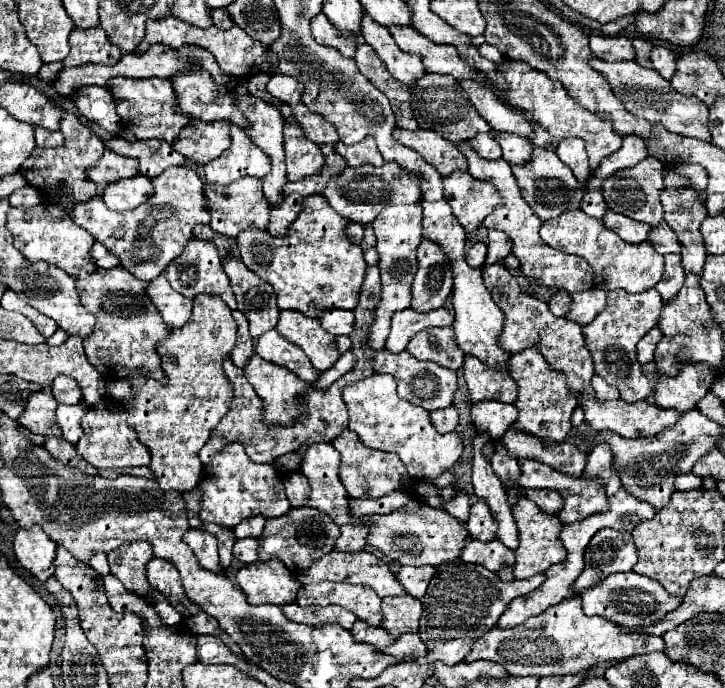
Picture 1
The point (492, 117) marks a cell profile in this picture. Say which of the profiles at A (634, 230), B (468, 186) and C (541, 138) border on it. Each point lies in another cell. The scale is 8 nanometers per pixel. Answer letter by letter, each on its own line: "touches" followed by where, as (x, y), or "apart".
A: apart
B: apart
C: touches (533, 130)

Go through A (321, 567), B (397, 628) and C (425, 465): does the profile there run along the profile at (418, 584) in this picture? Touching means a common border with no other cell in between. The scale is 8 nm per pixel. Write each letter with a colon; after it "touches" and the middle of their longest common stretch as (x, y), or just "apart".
A: touches (400, 583)
B: touches (413, 596)
C: apart

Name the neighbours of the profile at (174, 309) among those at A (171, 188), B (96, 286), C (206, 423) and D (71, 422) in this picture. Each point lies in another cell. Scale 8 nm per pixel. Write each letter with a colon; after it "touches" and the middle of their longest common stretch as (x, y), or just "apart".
A: touches (156, 277)
B: touches (156, 307)
C: touches (190, 317)
D: apart

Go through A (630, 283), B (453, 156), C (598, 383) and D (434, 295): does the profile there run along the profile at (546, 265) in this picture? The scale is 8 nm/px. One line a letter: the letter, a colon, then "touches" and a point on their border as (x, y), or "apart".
A: touches (567, 253)
B: touches (463, 155)
C: apart
D: apart

